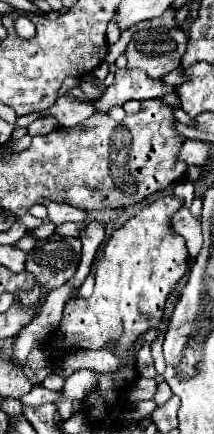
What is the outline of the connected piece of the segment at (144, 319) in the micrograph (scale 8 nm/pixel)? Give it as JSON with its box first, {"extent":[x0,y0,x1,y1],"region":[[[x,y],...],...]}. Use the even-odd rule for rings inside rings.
{"extent":[53,194,189,360],"region":[[[167,194],[139,206],[135,216],[111,234],[103,248],[103,258],[97,262],[95,290],[91,298],[69,300],[65,304],[59,324],[61,342],[53,346],[65,354],[81,348],[99,350],[111,340],[117,340],[119,352],[115,356],[125,360],[125,354],[133,348],[139,334],[147,328],[157,328],[165,300],[175,282],[185,274],[189,260],[185,240],[171,226],[171,216],[181,206],[181,198]]]}

